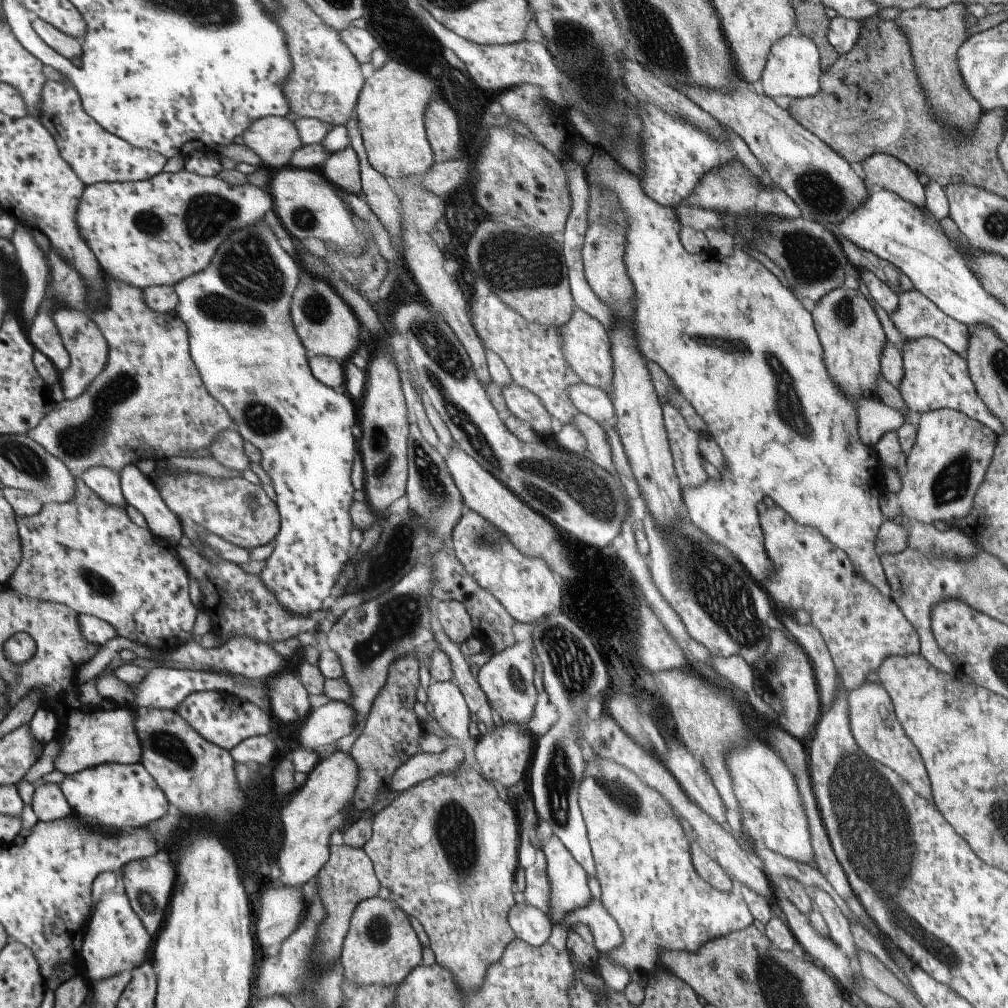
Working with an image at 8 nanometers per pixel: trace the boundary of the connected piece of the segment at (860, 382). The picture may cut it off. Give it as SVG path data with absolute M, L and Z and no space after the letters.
M837 287L816 300L811 316L822 348L824 365L834 383L854 405L854 399L859 394L875 397L874 382L880 375L878 358L885 337L867 298L859 289Z

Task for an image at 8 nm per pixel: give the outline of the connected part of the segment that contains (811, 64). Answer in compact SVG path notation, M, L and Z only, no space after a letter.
M786 35L777 40L767 54L767 60L763 66L760 79L763 86L763 94L769 98L773 96L790 96L795 99L812 97L819 92L819 76L821 75L819 64L819 51L813 42L801 35Z

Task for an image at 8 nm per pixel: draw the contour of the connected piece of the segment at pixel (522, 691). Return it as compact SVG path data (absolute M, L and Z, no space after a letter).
M517 643L501 652L493 653L487 662L480 666L477 684L481 686L491 711L499 720L527 724L533 714L537 694L533 685L533 654L527 645Z

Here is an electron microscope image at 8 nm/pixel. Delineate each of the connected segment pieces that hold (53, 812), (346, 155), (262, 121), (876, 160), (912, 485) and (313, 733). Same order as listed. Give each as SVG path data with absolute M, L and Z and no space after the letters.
M59 784L36 786L31 807L37 818L46 822L67 818L74 813Z
M350 147L331 154L321 164L319 171L340 191L352 193L360 197L361 190L357 158L355 158L355 152Z
M267 116L255 120L245 132L243 142L259 154L263 166L271 170L290 167L295 150L303 147L293 116Z
M873 153L856 168L862 175L861 180L867 192L885 189L916 207L925 208L924 186L919 182L918 176L894 156Z
M942 408L921 413L913 446L906 455L904 474L900 478L901 488L895 494L885 491L879 502L883 517L890 520L895 515L905 515L930 525L935 521L946 521L952 525L955 520L964 518L970 511L977 486L984 479L995 443L996 434L990 428L961 411Z
M329 701L320 708L312 710L310 716L303 721L296 741L300 748L310 752L324 752L327 749L336 748L337 740L353 734L353 731L353 706L341 701Z

